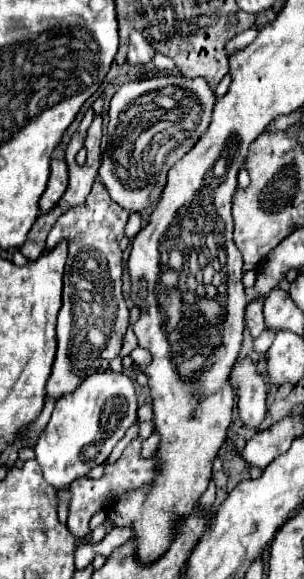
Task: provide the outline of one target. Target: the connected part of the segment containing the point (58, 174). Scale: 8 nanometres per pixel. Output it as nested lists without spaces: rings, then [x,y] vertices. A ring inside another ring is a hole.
[[[52,160],[50,180],[48,180],[46,192],[42,194],[40,210],[50,212],[58,204],[58,200],[62,198],[66,188],[68,188],[68,164],[64,160]]]

